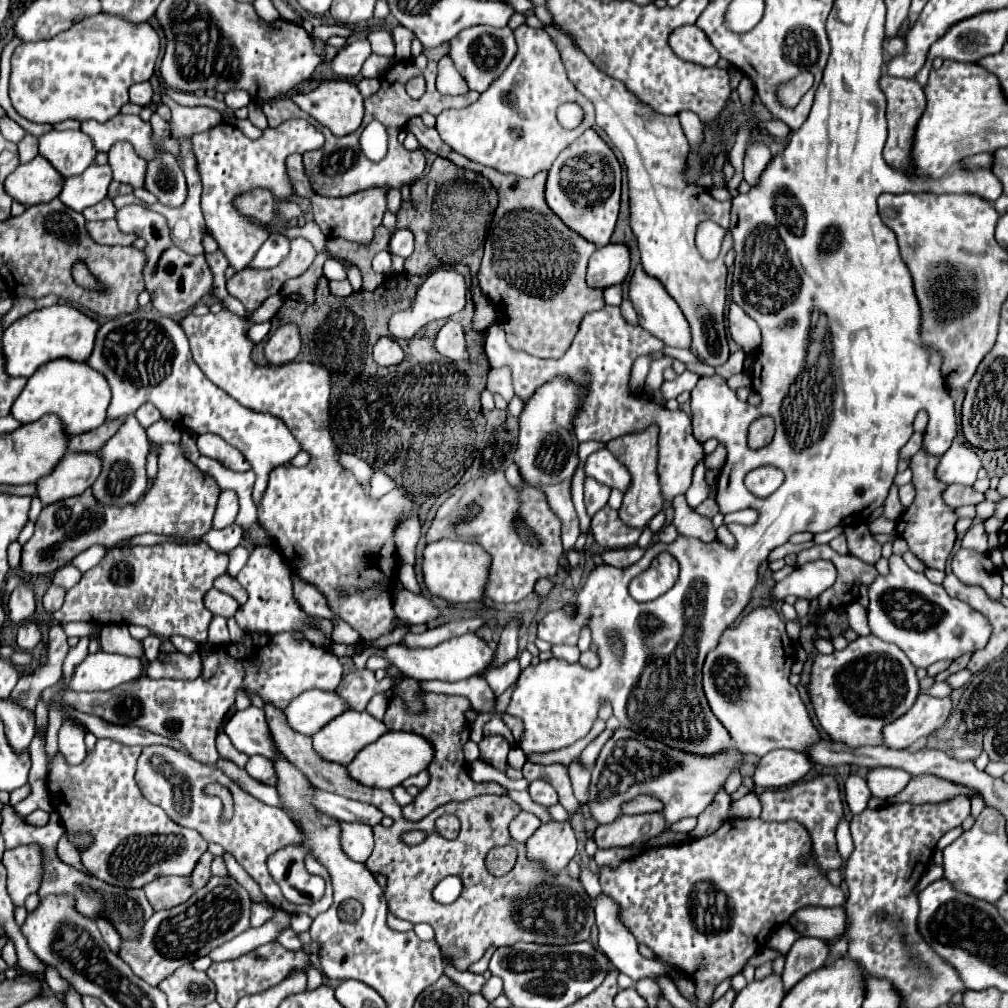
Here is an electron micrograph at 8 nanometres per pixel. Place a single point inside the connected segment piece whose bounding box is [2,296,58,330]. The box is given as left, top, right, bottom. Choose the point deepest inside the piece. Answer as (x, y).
(21, 306)

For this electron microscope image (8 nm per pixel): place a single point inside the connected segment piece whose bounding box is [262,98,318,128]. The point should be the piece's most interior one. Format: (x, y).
(278, 111)

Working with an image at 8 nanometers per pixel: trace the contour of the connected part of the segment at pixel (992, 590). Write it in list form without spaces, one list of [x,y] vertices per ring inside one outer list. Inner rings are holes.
[[[960,548],[952,558],[952,572],[958,576],[960,582],[968,586],[980,586],[986,590],[990,600],[1000,602],[1004,582],[1000,570],[992,564],[990,556]]]

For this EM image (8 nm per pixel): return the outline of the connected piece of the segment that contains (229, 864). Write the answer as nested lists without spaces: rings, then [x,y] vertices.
[[[224,852],[224,862],[226,862],[226,868],[228,868],[228,872],[250,892],[250,898],[254,898],[256,902],[268,902],[266,898],[264,898],[264,894],[260,892],[260,888],[258,888],[258,884],[246,874],[246,870],[234,860],[234,856],[230,856],[228,852]]]

